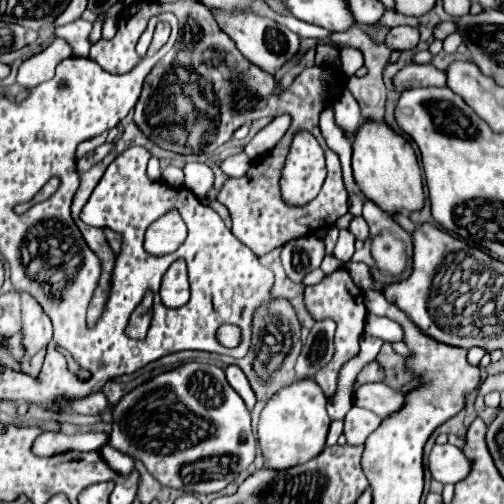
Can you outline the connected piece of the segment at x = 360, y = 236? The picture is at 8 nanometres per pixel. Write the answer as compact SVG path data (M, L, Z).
M356 216L352 222L350 222L350 228L348 228L356 240L368 240L370 238L370 228L366 224L366 220L362 216Z

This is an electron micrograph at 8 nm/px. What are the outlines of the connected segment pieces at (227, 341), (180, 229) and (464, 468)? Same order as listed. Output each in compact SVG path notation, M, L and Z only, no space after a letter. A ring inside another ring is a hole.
M224 324L222 330L218 330L218 340L224 344L224 346L238 346L240 342L240 330L230 326L230 324Z
M178 210L166 212L162 220L156 220L146 232L146 250L150 254L170 254L186 238L186 224L182 222Z
M444 444L432 448L428 458L428 468L434 480L442 484L458 484L470 474L470 460L462 454L460 448Z

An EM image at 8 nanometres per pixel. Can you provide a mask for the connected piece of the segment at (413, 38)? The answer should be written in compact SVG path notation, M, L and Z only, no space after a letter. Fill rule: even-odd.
M396 26L386 34L386 46L390 50L414 50L418 46L420 34L412 26Z

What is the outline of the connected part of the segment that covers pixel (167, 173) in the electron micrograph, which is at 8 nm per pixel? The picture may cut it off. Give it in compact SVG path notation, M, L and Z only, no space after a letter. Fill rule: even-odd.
M166 168L162 172L162 180L168 180L168 184L184 186L184 172L180 168Z

